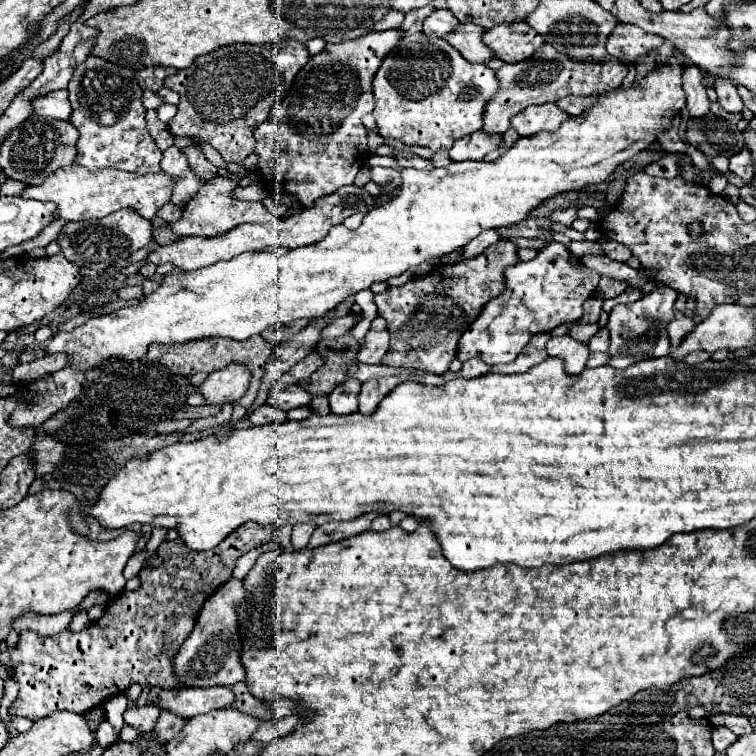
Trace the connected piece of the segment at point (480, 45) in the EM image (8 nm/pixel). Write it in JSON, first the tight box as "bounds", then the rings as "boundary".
{"bounds":[444,23,496,63],"boundary":[[[466,23],[460,25],[454,33],[450,33],[450,37],[444,37],[446,41],[450,41],[450,45],[454,45],[462,57],[466,57],[468,61],[474,63],[488,63],[492,59],[496,59],[496,53],[484,43],[484,33],[486,29],[474,23]]]}

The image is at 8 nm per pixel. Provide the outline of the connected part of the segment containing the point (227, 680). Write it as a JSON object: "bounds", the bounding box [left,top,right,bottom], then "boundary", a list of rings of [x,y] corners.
{"bounds":[174,579,248,687],"boundary":[[[230,579],[220,585],[202,605],[196,619],[194,631],[184,641],[178,657],[174,659],[174,671],[186,687],[214,687],[214,685],[236,685],[244,681],[246,667],[242,665],[242,641],[240,641],[240,619],[238,607],[246,599],[248,591],[242,579]]]}

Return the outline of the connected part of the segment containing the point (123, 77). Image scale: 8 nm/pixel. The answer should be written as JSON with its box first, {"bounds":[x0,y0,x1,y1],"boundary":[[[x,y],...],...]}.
{"bounds":[68,55,162,175],"boundary":[[[94,55],[88,57],[86,63],[90,63],[86,69],[84,63],[78,65],[68,85],[70,103],[74,105],[70,123],[80,131],[76,165],[82,165],[90,171],[116,167],[138,175],[160,171],[162,153],[156,149],[152,137],[148,135],[144,123],[146,109],[140,101],[142,89],[134,79],[134,71]]]}

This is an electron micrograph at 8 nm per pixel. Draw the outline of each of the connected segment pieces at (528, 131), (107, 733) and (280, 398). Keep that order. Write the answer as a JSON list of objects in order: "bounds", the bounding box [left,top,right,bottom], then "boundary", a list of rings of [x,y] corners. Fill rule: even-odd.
[{"bounds":[512,103,574,137],"boundary":[[[544,103],[544,105],[534,105],[530,109],[524,109],[516,117],[512,117],[512,127],[522,137],[530,137],[538,131],[558,131],[560,123],[570,121],[572,117],[574,115],[568,115],[556,103]]]},{"bounds":[96,719,118,747],"boundary":[[[104,719],[96,729],[96,741],[100,747],[108,747],[118,739],[118,731]]]},{"bounds":[268,385,312,411],"boundary":[[[292,385],[286,389],[274,389],[268,397],[268,403],[276,405],[280,411],[304,407],[304,405],[310,405],[310,401],[312,401],[312,395],[306,393],[306,389],[302,389],[300,385]]]}]

